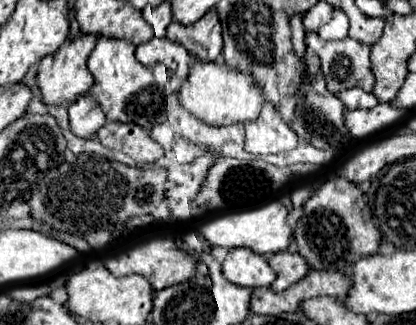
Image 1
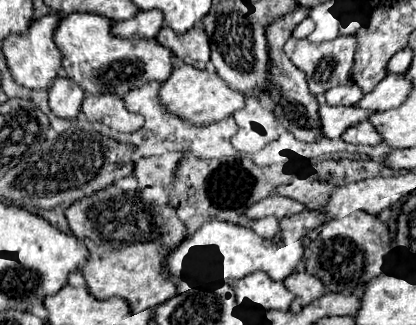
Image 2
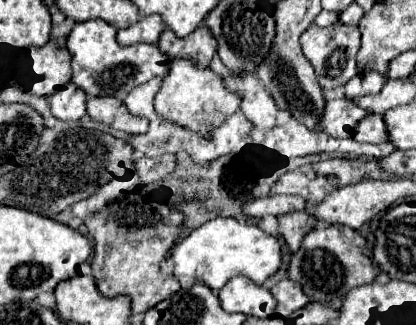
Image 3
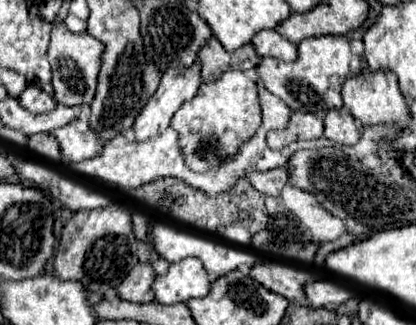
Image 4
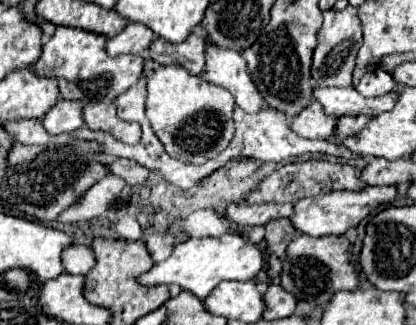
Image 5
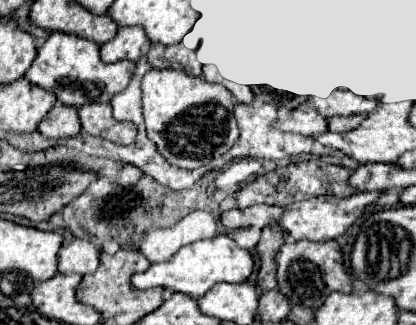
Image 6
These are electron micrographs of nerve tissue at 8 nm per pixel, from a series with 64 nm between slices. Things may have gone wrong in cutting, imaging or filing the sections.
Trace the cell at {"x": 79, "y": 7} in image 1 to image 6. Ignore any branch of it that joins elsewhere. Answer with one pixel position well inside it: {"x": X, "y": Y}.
{"x": 57, "y": 11}

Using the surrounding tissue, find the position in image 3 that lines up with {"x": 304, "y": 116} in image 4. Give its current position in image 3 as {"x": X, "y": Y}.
{"x": 105, "y": 104}

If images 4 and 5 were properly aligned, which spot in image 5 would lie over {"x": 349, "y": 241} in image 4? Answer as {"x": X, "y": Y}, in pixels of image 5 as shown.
{"x": 57, "y": 222}

